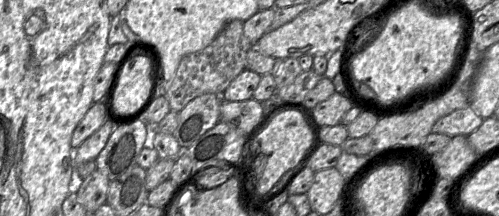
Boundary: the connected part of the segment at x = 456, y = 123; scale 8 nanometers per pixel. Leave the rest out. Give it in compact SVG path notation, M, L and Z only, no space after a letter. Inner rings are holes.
M471 106L458 109L438 119L432 127L431 133L446 134L451 137L457 135L469 136L483 123Z

